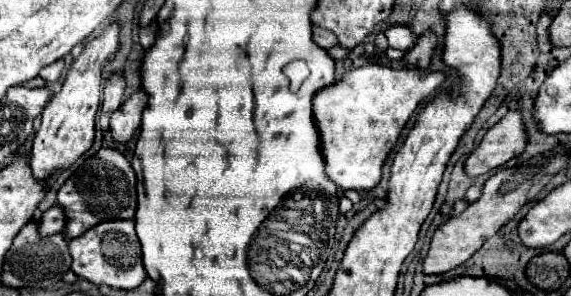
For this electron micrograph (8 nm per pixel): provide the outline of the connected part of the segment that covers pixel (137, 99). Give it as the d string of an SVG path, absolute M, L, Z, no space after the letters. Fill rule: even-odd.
M137 90L135 94L131 94L127 98L127 102L123 102L123 106L111 114L111 136L115 142L129 142L135 132L139 130L141 124L141 112L147 106L147 94L143 90Z

